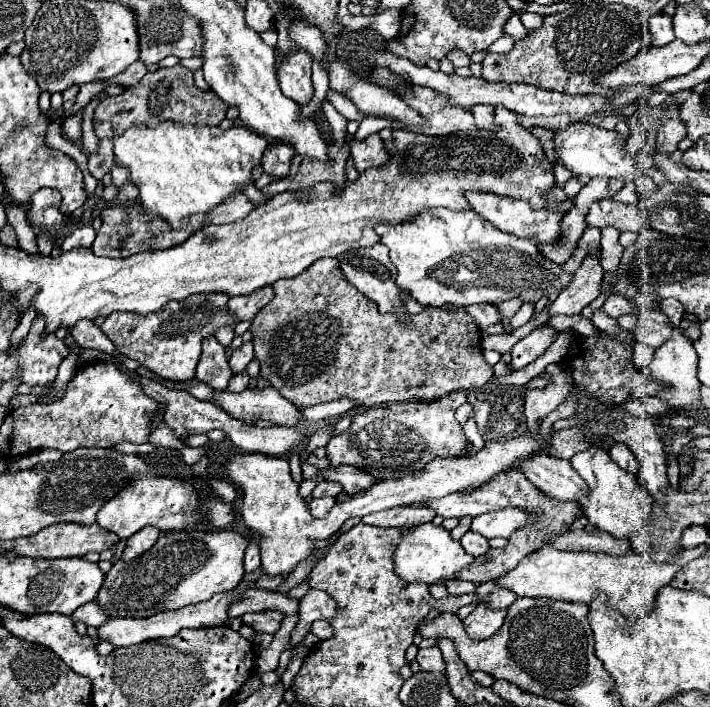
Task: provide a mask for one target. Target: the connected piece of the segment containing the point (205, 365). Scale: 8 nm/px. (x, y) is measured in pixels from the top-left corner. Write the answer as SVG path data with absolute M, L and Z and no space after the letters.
M215 336L205 338L195 378L211 384L217 390L225 390L231 376L233 376L233 372L231 372L229 362L227 362L225 348L217 342Z

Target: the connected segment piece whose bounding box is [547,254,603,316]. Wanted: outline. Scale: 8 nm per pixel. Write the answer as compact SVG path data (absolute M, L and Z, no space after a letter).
M599 254L587 256L581 266L573 274L573 282L561 296L557 296L555 302L551 302L549 316L565 314L565 316L575 316L579 314L587 304L591 304L599 296L599 284L601 284L603 268L599 264Z

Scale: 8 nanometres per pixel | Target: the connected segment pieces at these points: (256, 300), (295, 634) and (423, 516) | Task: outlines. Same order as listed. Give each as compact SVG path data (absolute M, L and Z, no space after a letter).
M265 286L265 288L259 288L247 296L233 296L229 298L227 302L227 312L237 320L237 322L243 322L243 320L253 320L253 316L273 298L273 290L271 286Z
M309 590L299 604L299 622L291 632L291 646L297 646L309 632L315 620L331 620L335 616L337 604L323 590Z
M397 506L391 510L381 510L363 516L365 524L371 526L383 526L383 528L411 528L433 520L433 512L429 508L413 508L413 506Z

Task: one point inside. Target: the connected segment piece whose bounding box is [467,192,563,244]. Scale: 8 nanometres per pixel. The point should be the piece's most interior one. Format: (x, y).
(514, 216)

